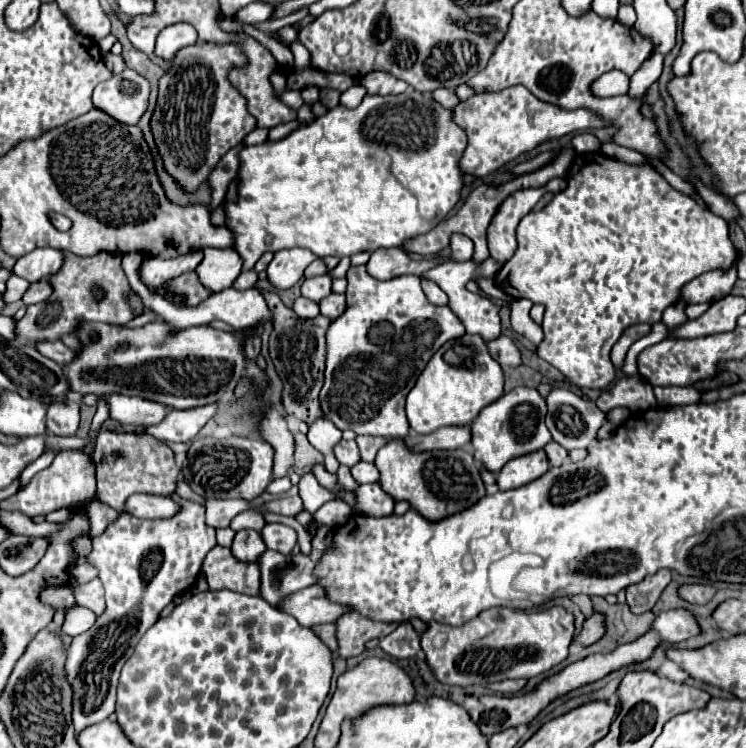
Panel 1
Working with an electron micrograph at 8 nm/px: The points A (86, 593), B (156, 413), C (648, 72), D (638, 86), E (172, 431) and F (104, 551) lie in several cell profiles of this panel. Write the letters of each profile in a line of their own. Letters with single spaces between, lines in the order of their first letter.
A
B
C D
E
F

